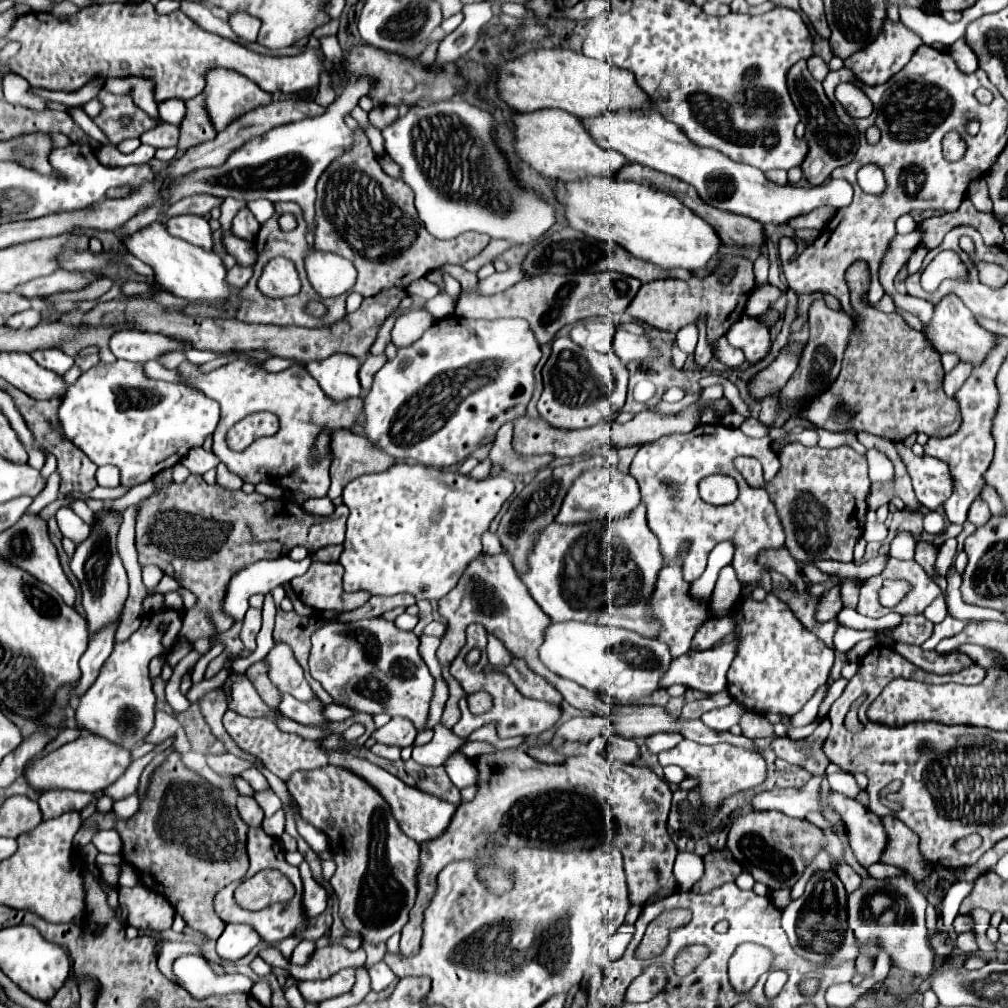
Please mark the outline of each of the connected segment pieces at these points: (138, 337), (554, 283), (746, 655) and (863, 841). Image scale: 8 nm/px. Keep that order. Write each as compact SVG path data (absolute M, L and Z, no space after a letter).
M119 331L119 333L115 333L115 335L109 339L109 349L111 349L111 353L113 353L117 359L125 359L125 361L133 361L133 363L145 363L145 361L157 359L159 355L163 355L163 353L167 353L167 351L171 351L171 349L177 349L179 345L183 345L183 343L179 343L179 341L175 341L175 339L167 339L165 335L141 333L141 331Z
M459 265L443 267L449 275L453 275L463 289L463 299L459 299L455 307L455 315L465 319L501 319L501 317L521 317L529 323L535 339L539 345L553 339L553 335L575 321L587 319L587 317L613 317L617 313L623 313L627 305L637 295L641 283L635 277L627 277L617 271L605 271L605 273L569 273L569 275L535 275L525 277L517 285L509 287L507 291L495 293L495 295L481 295L479 293L479 279L475 273L465 271Z
M743 593L739 607L739 651L727 671L727 689L733 701L739 701L751 711L799 713L815 691L829 681L835 651L815 633L807 631L793 611L773 593L763 601L753 601L751 593Z
M833 790L827 799L827 806L838 812L849 831L849 847L863 867L879 861L885 849L885 831L881 823L871 823L871 811L860 802L843 796Z

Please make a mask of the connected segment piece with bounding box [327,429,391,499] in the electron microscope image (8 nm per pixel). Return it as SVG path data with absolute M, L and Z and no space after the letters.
M337 429L331 433L331 487L329 499L341 497L341 491L347 483L363 473L379 473L391 467L391 459L387 455L375 455L371 447L367 447L367 439L351 433L349 429Z

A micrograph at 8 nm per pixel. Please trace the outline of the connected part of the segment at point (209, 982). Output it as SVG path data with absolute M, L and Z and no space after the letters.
M181 955L173 963L173 973L181 987L185 987L191 997L207 999L211 995L227 995L233 991L249 993L253 981L245 975L217 975L211 963L203 955Z

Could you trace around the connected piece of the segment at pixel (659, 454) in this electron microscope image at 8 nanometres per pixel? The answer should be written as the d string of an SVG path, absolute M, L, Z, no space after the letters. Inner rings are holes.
M699 425L685 435L665 435L657 441L639 447L629 473L637 479L641 487L641 501L647 507L647 525L657 535L661 545L661 555L665 563L681 559L683 579L695 581L701 577L707 565L709 551L721 543L731 541L735 555L731 567L743 587L759 585L761 577L769 573L769 567L759 563L761 551L781 549L785 545L785 535L781 521L777 517L775 505L763 487L753 489L745 483L741 473L733 467L737 455L755 457L763 465L765 477L775 477L779 471L777 453L771 449L771 439L751 439L741 433L741 429L723 425ZM713 473L727 473L735 477L739 485L739 497L727 505L711 505L699 497L699 481Z

